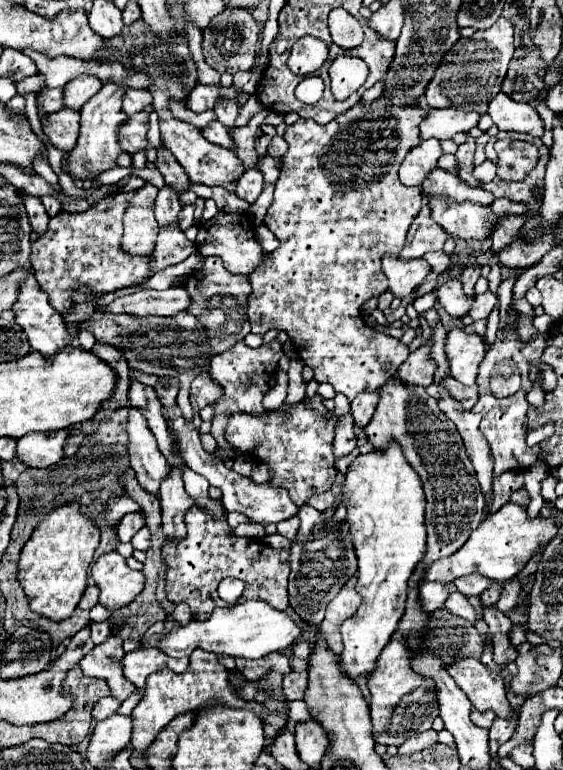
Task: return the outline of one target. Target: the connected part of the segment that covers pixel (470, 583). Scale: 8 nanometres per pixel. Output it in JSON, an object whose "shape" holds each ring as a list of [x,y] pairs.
{"shape":[[[466,576],[466,578],[456,580],[454,584],[456,584],[456,588],[458,588],[462,594],[466,594],[466,596],[480,596],[480,594],[492,584],[492,580],[482,578],[482,576]]]}

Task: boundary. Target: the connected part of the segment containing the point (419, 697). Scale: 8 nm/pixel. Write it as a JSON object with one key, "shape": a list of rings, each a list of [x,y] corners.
{"shape":[[[392,638],[390,644],[380,652],[380,660],[376,662],[376,672],[368,676],[370,688],[370,716],[372,716],[372,738],[378,744],[394,744],[400,746],[408,736],[430,730],[434,718],[438,716],[438,702],[434,682],[418,676],[410,668],[410,652],[408,646],[400,638]]]}

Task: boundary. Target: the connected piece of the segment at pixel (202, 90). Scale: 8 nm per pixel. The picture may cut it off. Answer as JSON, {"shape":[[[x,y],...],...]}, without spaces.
{"shape":[[[198,84],[186,98],[186,108],[192,110],[192,112],[204,112],[204,110],[212,110],[214,108],[214,102],[224,96],[224,98],[230,98],[230,100],[238,100],[238,88],[236,86],[230,86],[230,88],[224,88],[224,86],[204,86],[204,84]]]}

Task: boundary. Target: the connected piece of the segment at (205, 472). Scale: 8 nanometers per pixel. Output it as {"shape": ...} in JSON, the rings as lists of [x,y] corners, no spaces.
{"shape":[[[160,378],[160,386],[156,386],[156,394],[158,394],[160,402],[162,402],[162,416],[164,416],[166,424],[168,424],[170,434],[176,436],[176,448],[180,450],[180,456],[184,458],[186,466],[190,466],[194,472],[202,474],[202,476],[210,482],[210,486],[216,486],[216,488],[222,490],[222,494],[224,494],[224,496],[222,496],[224,508],[226,508],[228,512],[240,512],[240,514],[244,514],[250,522],[262,524],[262,526],[272,524],[272,522],[278,524],[280,520],[288,520],[288,518],[296,516],[298,508],[296,508],[296,504],[290,500],[290,496],[288,496],[288,492],[286,492],[284,488],[276,488],[276,486],[272,486],[272,484],[268,484],[268,482],[256,484],[256,482],[252,482],[250,478],[244,478],[244,476],[240,476],[238,472],[228,470],[220,458],[210,456],[210,454],[202,448],[198,430],[194,428],[192,422],[188,422],[188,420],[182,416],[182,410],[180,410],[178,404],[176,404],[178,390],[180,390],[180,382]]]}

